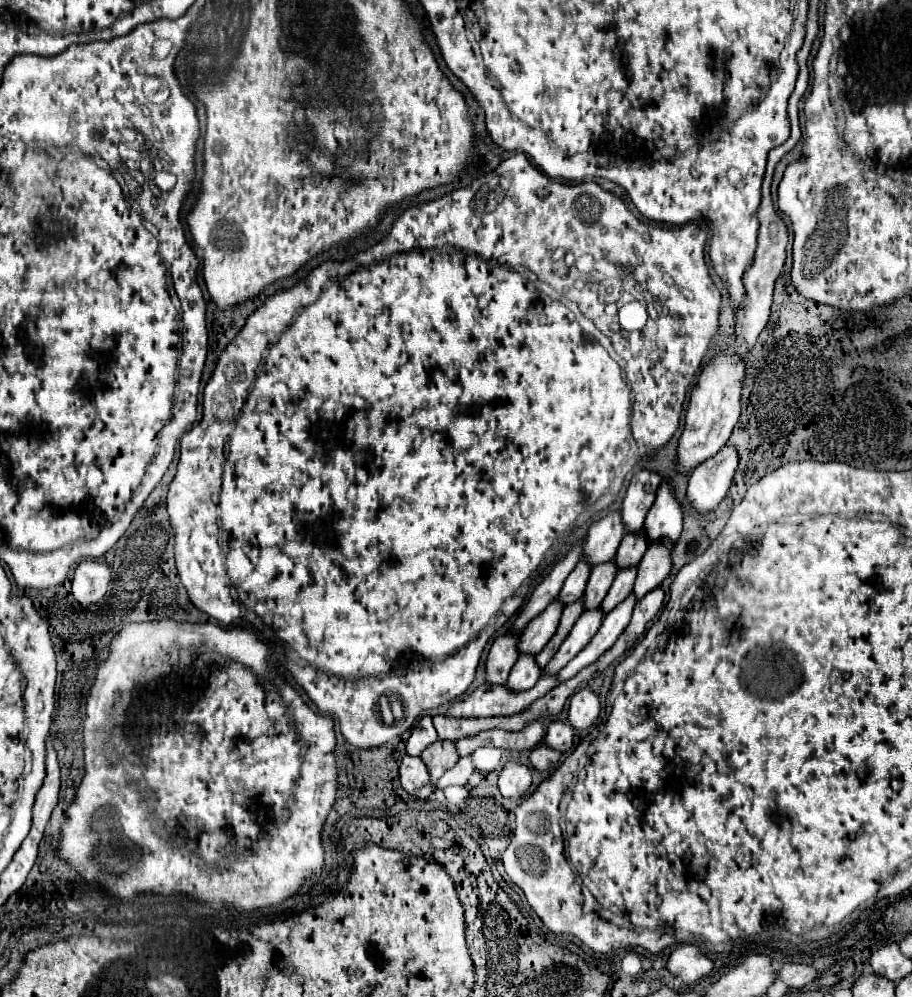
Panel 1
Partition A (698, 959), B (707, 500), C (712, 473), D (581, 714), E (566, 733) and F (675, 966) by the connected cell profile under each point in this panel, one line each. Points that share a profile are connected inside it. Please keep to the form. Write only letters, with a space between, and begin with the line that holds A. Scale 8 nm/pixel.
A F
B C
D
E

